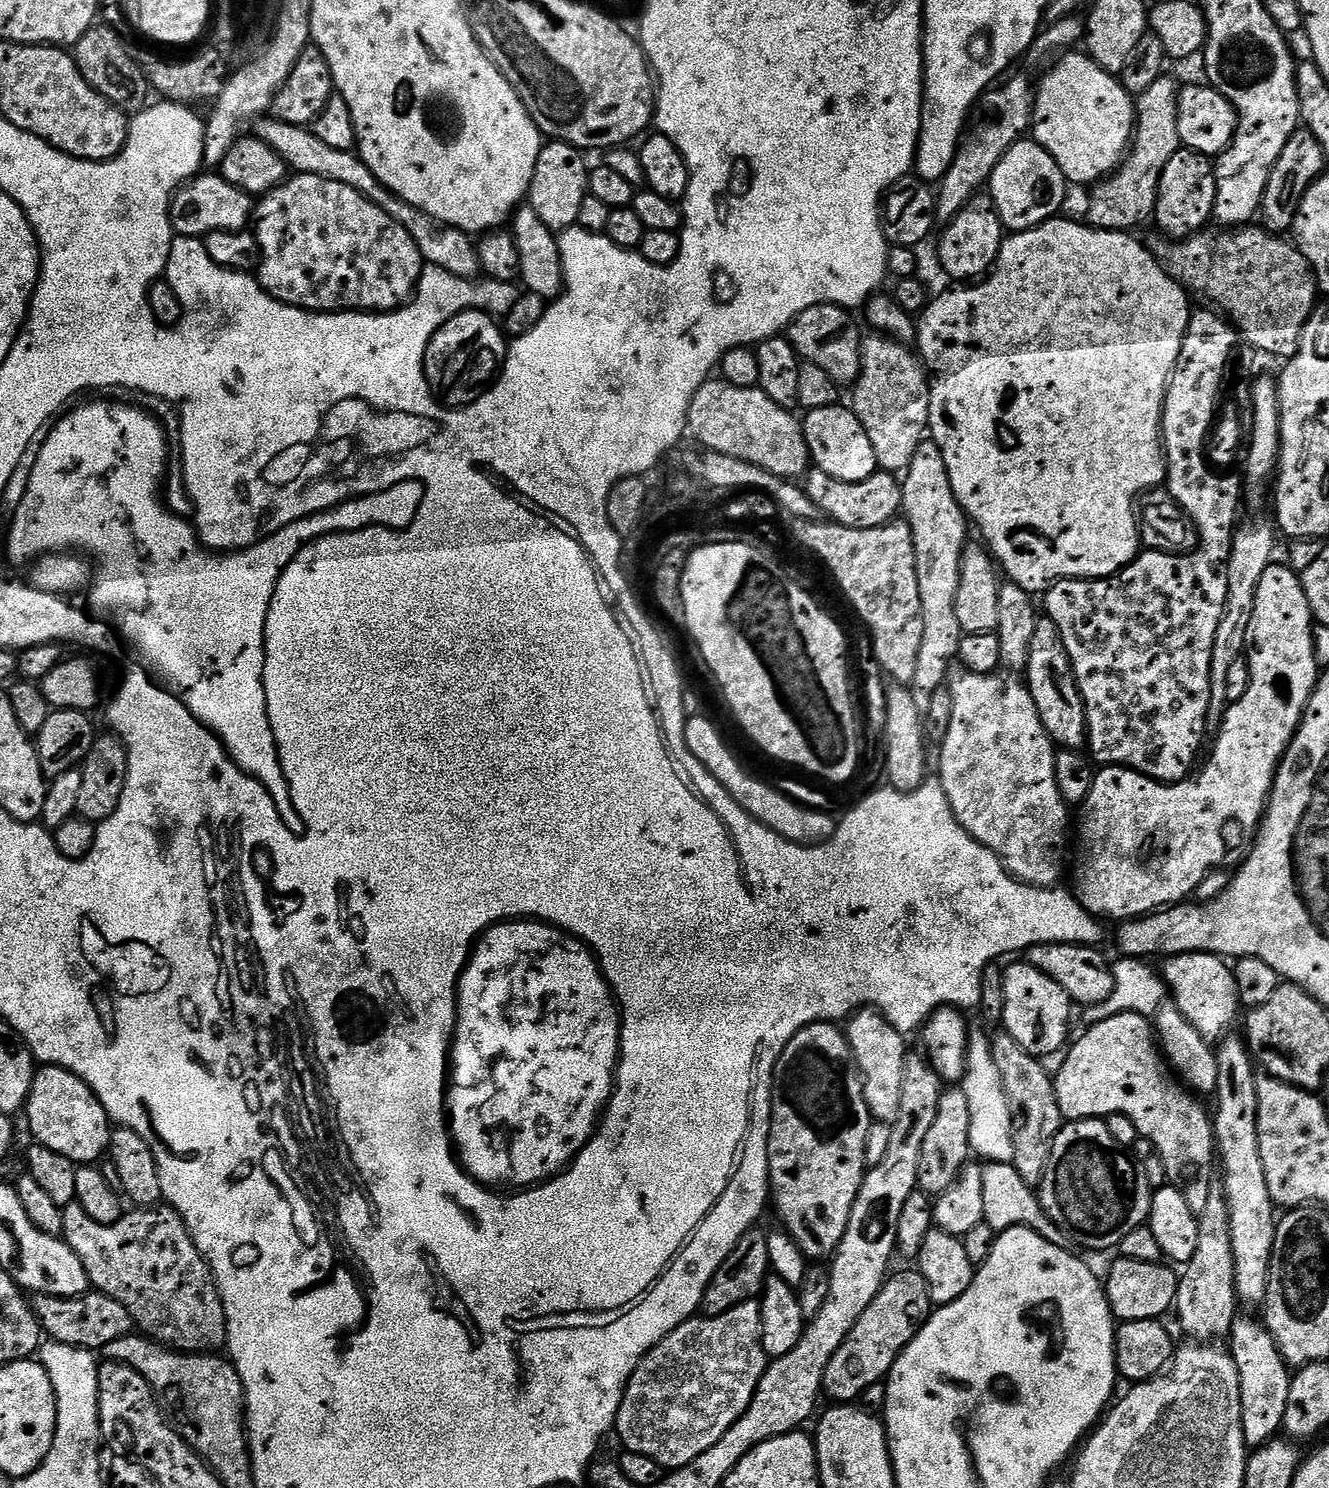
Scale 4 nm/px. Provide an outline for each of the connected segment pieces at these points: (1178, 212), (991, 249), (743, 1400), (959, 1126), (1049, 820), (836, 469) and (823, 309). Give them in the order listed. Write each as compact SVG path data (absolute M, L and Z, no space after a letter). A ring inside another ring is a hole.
M1175 152L1166 162L1160 175L1160 185L1156 188L1154 224L1168 235L1165 237L1176 242L1186 240L1201 231L1207 225L1204 224L1207 220L1213 219L1215 205L1216 173L1213 161L1198 152Z
M977 194L958 215L947 221L944 237L940 240L940 264L956 282L972 282L983 277L995 265L1000 247L1006 239L1006 229L988 194Z
M753 1298L742 1302L738 1306L734 1306L734 1310L726 1310L726 1314L687 1320L687 1322L680 1324L673 1330L669 1336L662 1338L662 1342L655 1344L655 1346L640 1359L640 1365L634 1370L634 1374L628 1379L628 1384L624 1388L622 1406L618 1410L614 1425L615 1435L620 1435L621 1442L625 1444L623 1447L627 1449L627 1451L646 1454L646 1458L654 1458L654 1462L661 1464L665 1470L685 1468L687 1464L694 1462L694 1458L698 1458L698 1454L706 1454L706 1450L710 1450L710 1446L714 1446L714 1442L718 1442L718 1438L722 1438L722 1434L726 1434L726 1430L730 1430L730 1426L734 1426L734 1422L738 1422L740 1415L750 1406L750 1402L758 1390L758 1382L762 1378L765 1370L768 1369L769 1363L770 1357L764 1352L764 1343L760 1341L759 1299Z
M952 1086L941 1091L940 1101L934 1114L934 1122L922 1142L922 1152L918 1154L918 1178L916 1187L930 1198L940 1196L960 1177L965 1164L970 1160L970 1112L963 1087Z
M956 671L946 681L952 703L950 730L946 730L946 738L938 744L938 779L942 790L946 790L954 818L973 839L994 853L1012 879L1034 888L1059 885L1064 872L1064 839L1068 836L1070 808L1064 803L1054 774L1057 749L1042 726L1034 698L1021 681L1019 684L1016 680L1003 680L1000 674L983 676Z
M851 407L823 408L808 412L805 417L802 427L808 443L808 454L815 467L842 482L862 482L878 471L874 446L870 446L870 438L866 438L866 430L862 430L862 422Z
M819 304L802 310L802 314L795 316L786 329L786 339L795 346L801 361L822 366L822 370L826 370L826 374L841 386L855 385L860 375L862 332L848 316L851 315L837 304Z

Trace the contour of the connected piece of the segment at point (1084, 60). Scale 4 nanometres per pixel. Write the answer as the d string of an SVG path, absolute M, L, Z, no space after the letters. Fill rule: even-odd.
M1080 50L1065 51L1048 70L1049 72L1041 78L1040 85L1037 88L1035 85L1034 88L1034 99L1030 104L1031 135L1036 143L1051 154L1069 185L1095 185L1111 176L1120 167L1129 151L1136 117L1134 97L1123 88L1113 73L1103 72L1092 61L1091 56Z

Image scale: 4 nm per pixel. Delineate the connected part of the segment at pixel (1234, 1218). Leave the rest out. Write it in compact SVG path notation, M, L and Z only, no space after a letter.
M1233 1038L1219 1041L1215 1049L1218 1068L1216 1082L1216 1116L1214 1112L1214 1148L1218 1153L1218 1164L1224 1167L1224 1184L1222 1191L1228 1204L1228 1226L1232 1231L1232 1259L1236 1271L1236 1295L1239 1303L1263 1305L1264 1295L1268 1289L1268 1267L1272 1261L1272 1247L1276 1237L1277 1217L1272 1217L1274 1205L1268 1193L1266 1174L1262 1170L1262 1160L1258 1150L1258 1100L1256 1098L1257 1077L1252 1074L1254 1062L1243 1043Z

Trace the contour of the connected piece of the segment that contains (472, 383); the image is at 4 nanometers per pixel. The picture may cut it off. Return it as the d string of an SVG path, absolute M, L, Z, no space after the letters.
M460 312L432 335L424 352L424 378L441 405L458 408L471 404L493 383L506 355L506 336L487 312Z

